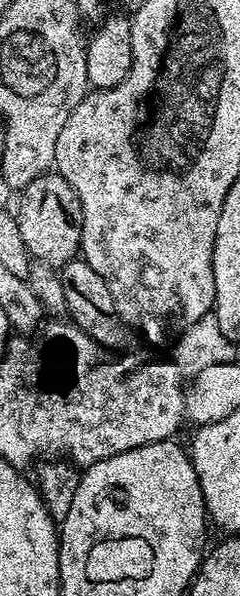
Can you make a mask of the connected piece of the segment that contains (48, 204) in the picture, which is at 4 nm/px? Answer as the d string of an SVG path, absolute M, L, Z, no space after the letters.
M48 171L26 185L20 197L17 216L32 258L56 267L76 260L81 253L81 203L70 183L59 172Z

